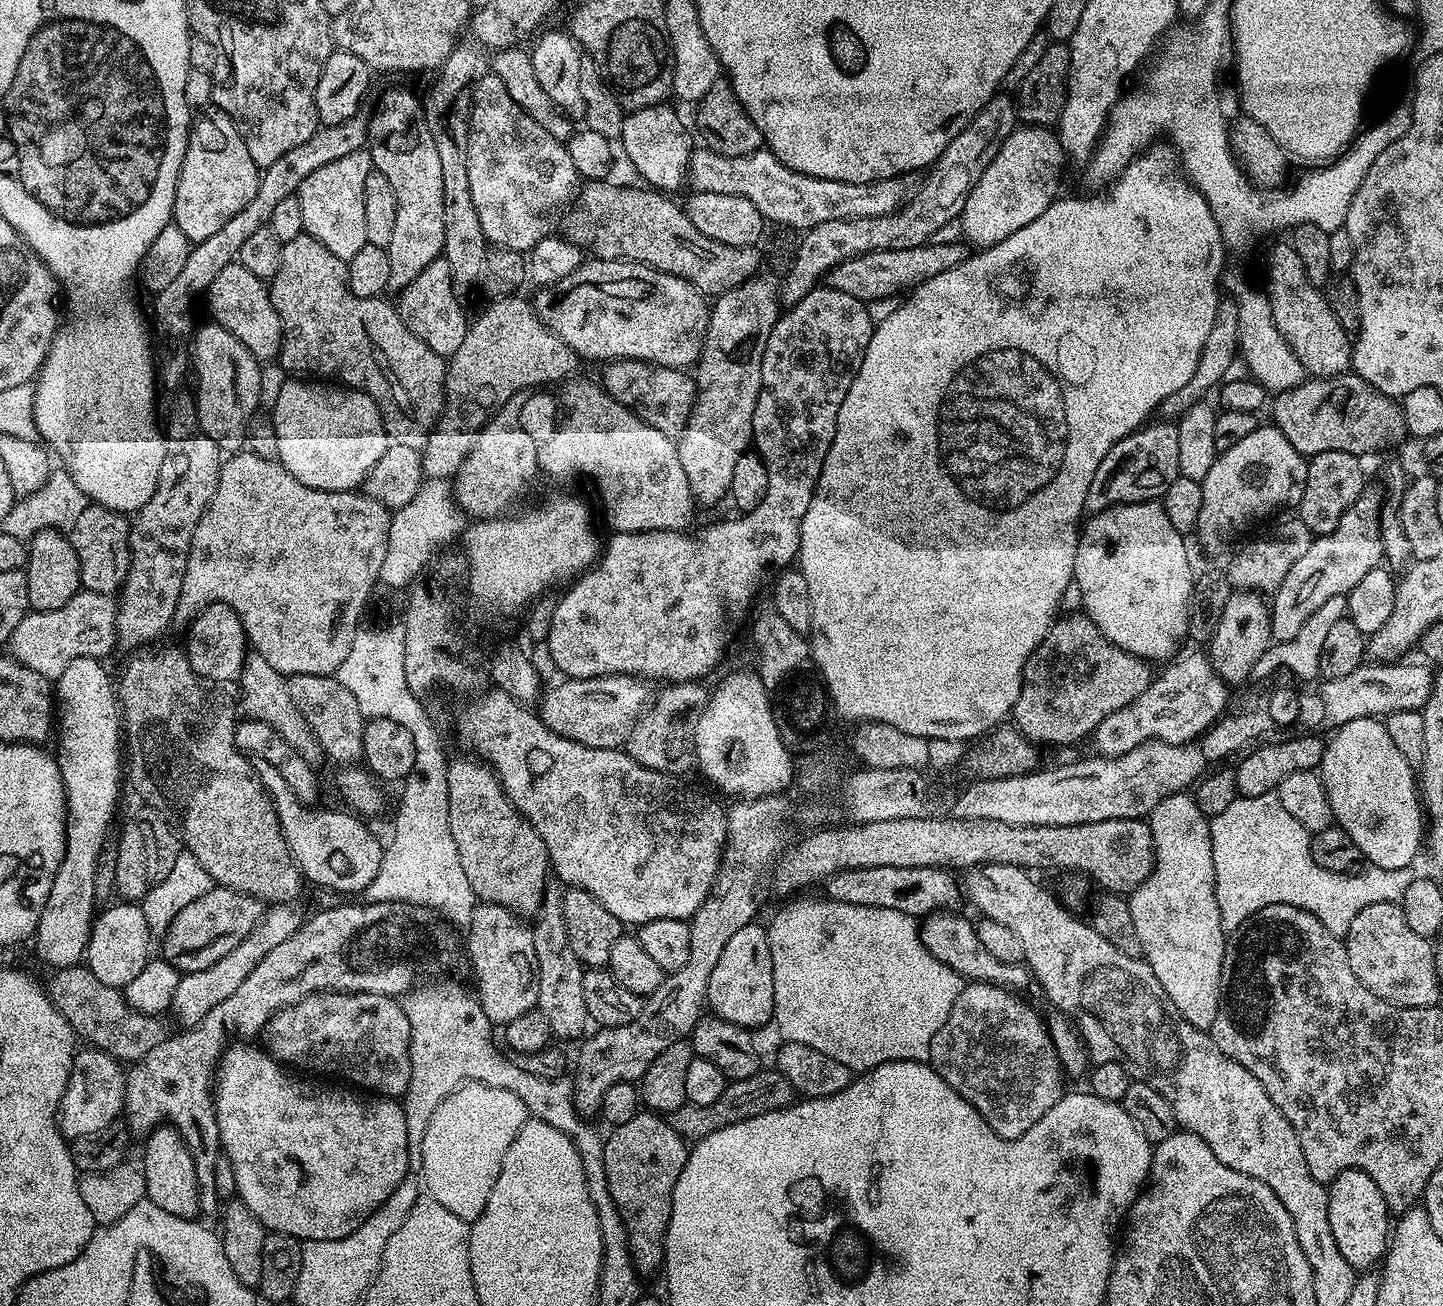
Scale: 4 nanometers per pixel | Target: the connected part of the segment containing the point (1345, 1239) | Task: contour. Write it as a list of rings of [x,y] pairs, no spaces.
[[[1357,1168],[1346,1170],[1334,1177],[1331,1184],[1327,1185],[1328,1190],[1328,1213],[1330,1214],[1330,1231],[1334,1233],[1334,1242],[1338,1251],[1350,1266],[1357,1270],[1372,1270],[1381,1263],[1386,1249],[1390,1243],[1390,1209],[1388,1203],[1382,1198],[1382,1190],[1374,1186],[1374,1178]]]

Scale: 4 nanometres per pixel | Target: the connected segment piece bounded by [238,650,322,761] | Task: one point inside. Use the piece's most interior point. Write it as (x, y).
(266, 698)

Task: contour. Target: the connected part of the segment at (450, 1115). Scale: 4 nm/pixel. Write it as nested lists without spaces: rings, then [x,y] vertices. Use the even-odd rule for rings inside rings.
[[[465,1082],[445,1096],[444,1101],[434,1110],[430,1122],[422,1138],[422,1150],[418,1167],[424,1171],[422,1184],[427,1195],[432,1196],[450,1214],[458,1214],[466,1222],[478,1219],[482,1210],[486,1210],[486,1202],[490,1198],[490,1190],[494,1190],[494,1182],[498,1182],[498,1174],[502,1170],[502,1158],[506,1158],[506,1150],[510,1150],[510,1142],[518,1138],[518,1130],[530,1118],[528,1107],[510,1090],[502,1090],[498,1086],[490,1086],[479,1082]]]

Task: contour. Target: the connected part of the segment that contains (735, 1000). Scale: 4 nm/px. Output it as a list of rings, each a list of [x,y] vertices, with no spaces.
[[[759,923],[742,926],[726,946],[722,946],[722,955],[710,974],[706,1004],[715,1015],[740,1028],[756,1030],[759,1024],[773,1019],[774,1006],[774,970],[772,955],[768,945],[768,933]]]

